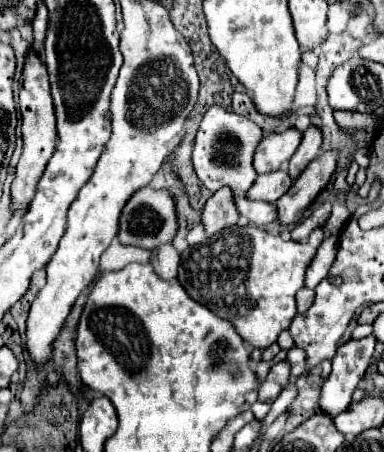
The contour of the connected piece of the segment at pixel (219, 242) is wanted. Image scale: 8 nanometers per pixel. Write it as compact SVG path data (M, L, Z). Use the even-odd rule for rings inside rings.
M234 225L218 231L198 247L188 247L182 253L178 281L194 301L230 321L246 343L266 349L290 327L296 315L296 293L304 287L304 273L322 241L324 231L320 227L304 241L284 241L280 235L270 235L256 225Z

